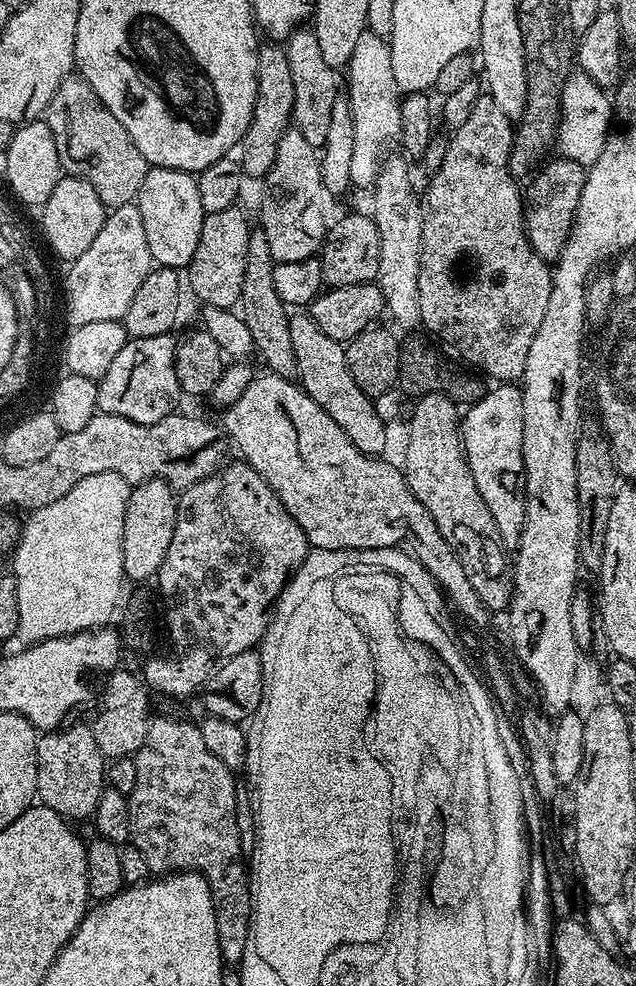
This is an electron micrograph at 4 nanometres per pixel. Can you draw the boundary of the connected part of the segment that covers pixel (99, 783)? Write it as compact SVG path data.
M76 724L73 728L61 727L48 730L36 742L36 795L43 807L54 810L69 821L95 817L98 798L102 798L106 787L106 757L100 752L94 740L91 727Z

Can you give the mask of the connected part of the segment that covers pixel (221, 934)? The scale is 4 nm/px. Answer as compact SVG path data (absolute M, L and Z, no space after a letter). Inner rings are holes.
M153 719L149 726L149 733L140 749L135 752L136 769L138 770L138 782L134 782L134 790L128 796L130 806L130 830L132 835L130 842L138 850L142 850L142 858L146 858L146 866L152 874L171 874L177 870L195 870L202 873L212 891L212 901L216 907L216 921L218 922L218 946L224 955L225 965L239 965L240 960L246 954L246 942L252 925L252 890L250 876L246 871L246 857L242 854L242 842L238 838L238 810L236 809L236 785L237 777L234 778L233 769L228 768L206 746L199 727L195 723L187 724L184 720L158 720Z

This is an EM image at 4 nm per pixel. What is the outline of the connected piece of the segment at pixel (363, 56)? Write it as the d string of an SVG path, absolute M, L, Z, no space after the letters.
M365 31L362 38L354 46L354 54L350 54L350 62L346 65L346 97L350 110L353 111L354 120L354 154L351 155L350 180L351 187L371 189L376 183L376 175L380 172L380 166L389 151L388 143L395 141L400 134L400 102L402 93L398 82L394 82L394 62L390 62L392 53L391 43L385 37Z

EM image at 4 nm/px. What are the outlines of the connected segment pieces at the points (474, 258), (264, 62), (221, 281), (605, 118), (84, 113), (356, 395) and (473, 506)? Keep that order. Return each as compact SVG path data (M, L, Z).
M481 94L466 122L451 133L446 158L442 158L439 170L431 173L432 181L422 192L420 324L428 327L437 341L445 340L465 365L479 370L485 377L493 376L496 382L516 382L523 377L526 354L530 354L530 342L534 342L534 334L542 326L542 314L546 314L552 289L552 268L530 246L528 231L524 229L522 188L516 185L517 177L508 168L513 135L514 124L504 112L503 103L497 97L495 100Z
M266 46L260 48L254 110L250 118L250 126L246 126L246 134L238 145L240 169L248 178L267 177L270 166L274 166L274 158L278 158L278 142L282 142L282 134L288 131L292 124L294 77L290 75L290 62L286 58L283 47L272 47L276 48L266 48Z
M240 206L207 213L202 222L202 238L186 269L186 284L201 300L201 305L231 309L240 304L243 275L246 274L250 224Z
M583 74L569 76L560 99L560 125L556 127L555 147L565 160L590 166L602 154L614 123L614 104L609 93Z
M69 74L56 87L48 103L46 123L50 126L50 134L54 134L54 146L58 146L61 169L67 175L90 182L90 186L98 190L98 198L102 198L102 202L109 209L135 201L150 167L148 159L144 157L142 150L138 150L138 146L134 146L134 138L126 134L126 126L122 126L122 122L118 122L118 118L114 118L114 114L106 110L102 98L94 94L94 90L85 82L83 76Z
M308 314L293 315L289 330L299 364L299 386L312 396L322 410L326 410L326 413L334 418L358 450L368 456L379 457L388 444L389 425L382 418L378 418L375 403L354 382L354 374L350 374L350 366L346 362L345 345L330 338L330 334L322 334L322 330L318 330L318 326Z
M434 393L419 397L415 404L412 425L408 428L408 449L402 461L404 478L414 497L433 515L438 530L465 567L466 578L470 578L489 613L503 613L512 601L510 556L504 553L506 545L498 534L498 526L494 526L494 514L482 502L468 465L460 435L462 416L458 405L449 396Z

